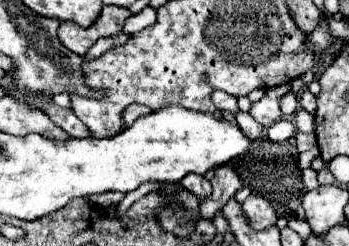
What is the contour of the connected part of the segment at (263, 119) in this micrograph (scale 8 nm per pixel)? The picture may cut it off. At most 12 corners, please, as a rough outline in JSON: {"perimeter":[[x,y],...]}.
{"perimeter":[[288,84],[266,88],[250,106],[250,116],[262,126],[280,120],[280,98]]}

